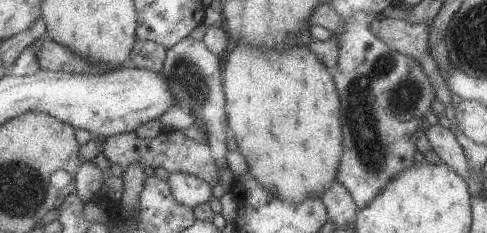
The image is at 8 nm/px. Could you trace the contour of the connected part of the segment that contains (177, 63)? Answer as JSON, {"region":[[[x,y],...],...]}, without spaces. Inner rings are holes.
{"region":[[[188,36],[166,50],[164,68],[160,72],[166,78],[166,84],[174,96],[174,102],[180,104],[180,108],[190,108],[190,116],[196,118],[198,126],[206,132],[206,144],[212,150],[212,158],[216,160],[218,168],[226,166],[226,138],[228,132],[228,114],[224,110],[226,106],[226,94],[224,94],[224,76],[222,76],[222,58],[212,54],[204,42],[190,40]]]}

